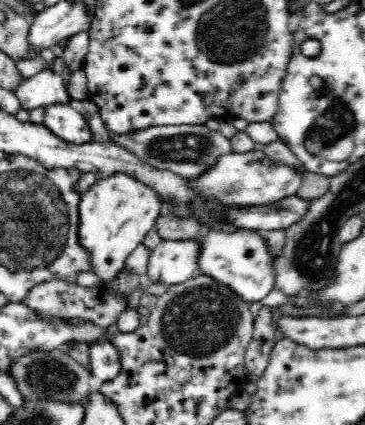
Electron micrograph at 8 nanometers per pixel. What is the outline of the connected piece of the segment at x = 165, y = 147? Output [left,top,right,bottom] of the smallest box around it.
[68,95,230,179]

